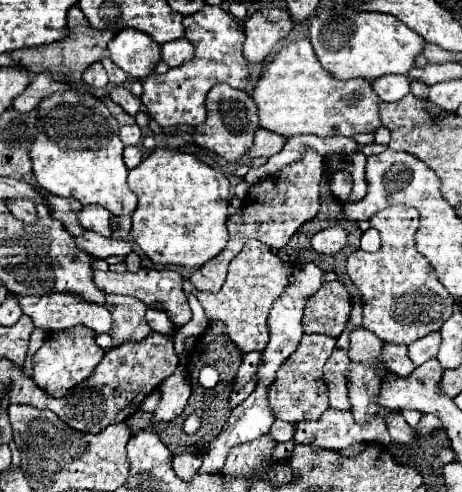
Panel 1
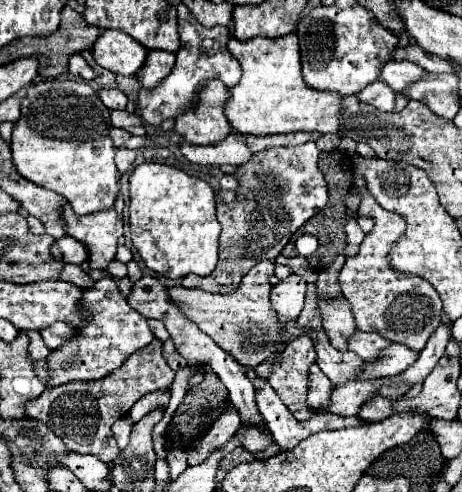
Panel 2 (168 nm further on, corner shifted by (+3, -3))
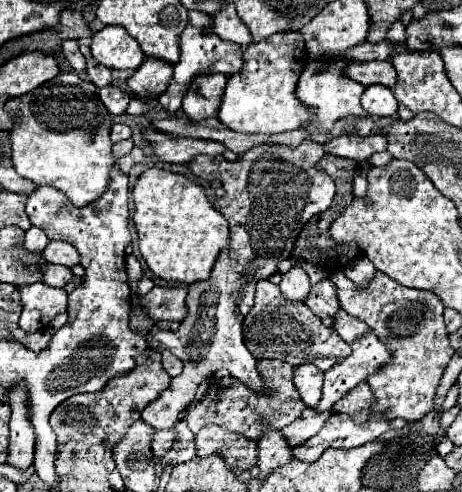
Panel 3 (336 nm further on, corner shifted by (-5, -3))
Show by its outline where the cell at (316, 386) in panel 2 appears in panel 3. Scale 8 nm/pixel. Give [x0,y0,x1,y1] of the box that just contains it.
[294,365,324,407]

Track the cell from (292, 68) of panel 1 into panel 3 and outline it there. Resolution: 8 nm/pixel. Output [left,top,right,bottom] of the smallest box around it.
[218,31,316,135]

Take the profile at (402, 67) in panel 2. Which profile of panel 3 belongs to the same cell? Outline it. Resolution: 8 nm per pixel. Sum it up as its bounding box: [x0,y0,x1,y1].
[346,61,396,89]

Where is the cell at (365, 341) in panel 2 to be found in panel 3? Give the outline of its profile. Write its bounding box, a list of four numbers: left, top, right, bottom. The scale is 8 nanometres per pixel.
[334,311,370,343]

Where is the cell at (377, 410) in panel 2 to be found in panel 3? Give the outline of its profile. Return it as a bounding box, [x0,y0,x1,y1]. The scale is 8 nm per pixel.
[334,381,374,421]

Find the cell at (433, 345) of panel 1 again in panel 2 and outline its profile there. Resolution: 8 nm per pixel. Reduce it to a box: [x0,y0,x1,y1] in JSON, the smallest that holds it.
[356,343,418,381]

